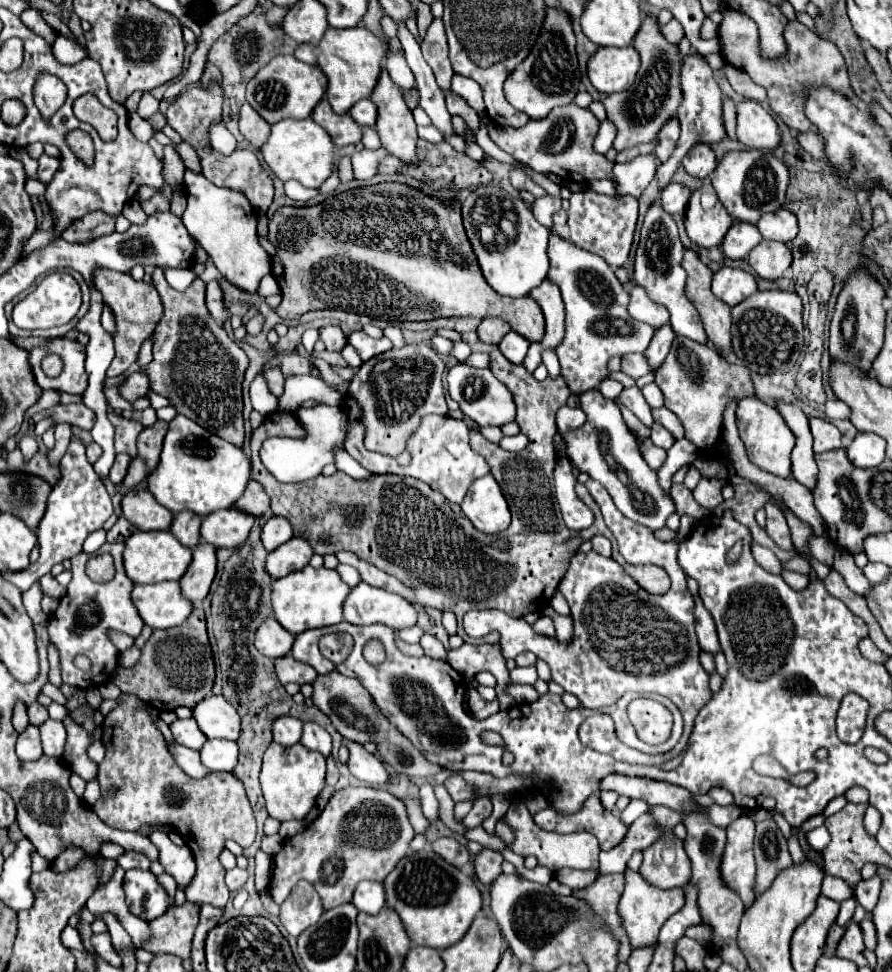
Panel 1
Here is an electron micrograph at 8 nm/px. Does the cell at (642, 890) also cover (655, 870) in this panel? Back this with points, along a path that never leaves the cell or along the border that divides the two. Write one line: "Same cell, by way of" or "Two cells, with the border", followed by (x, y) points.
Two cells, with the border (639, 871), (641, 873), (641, 876), (643, 876), (645, 880), (648, 880), (652, 885), (664, 889), (671, 889), (676, 887), (684, 889)

